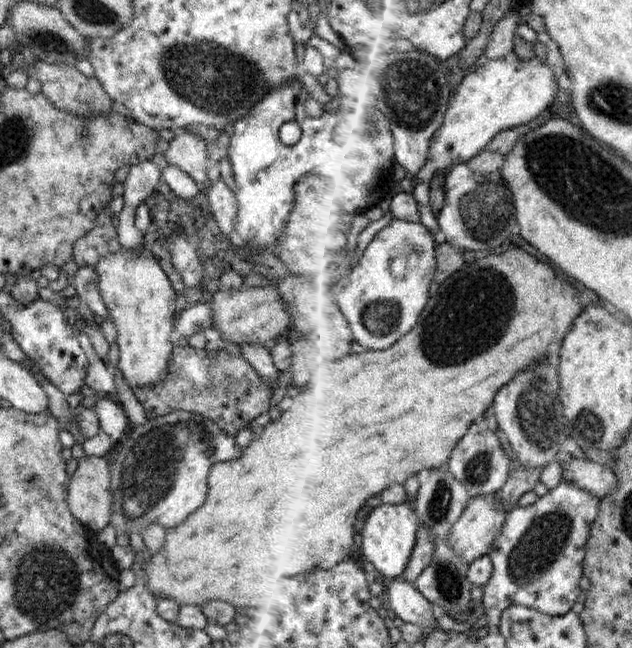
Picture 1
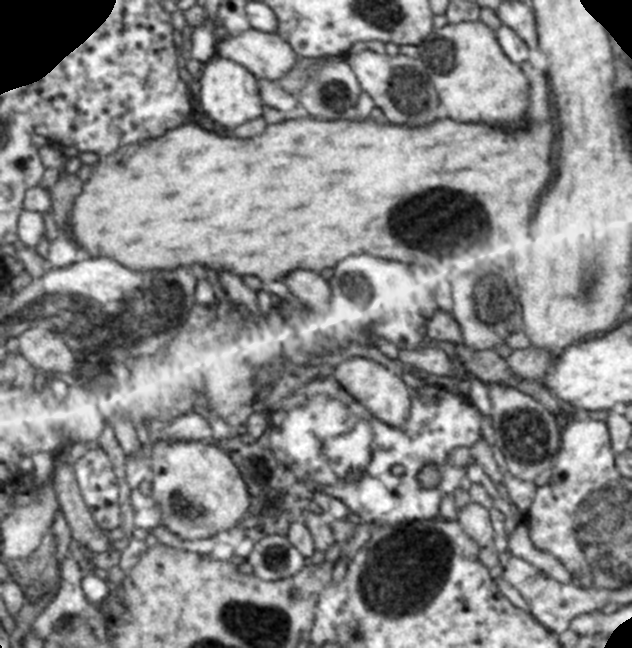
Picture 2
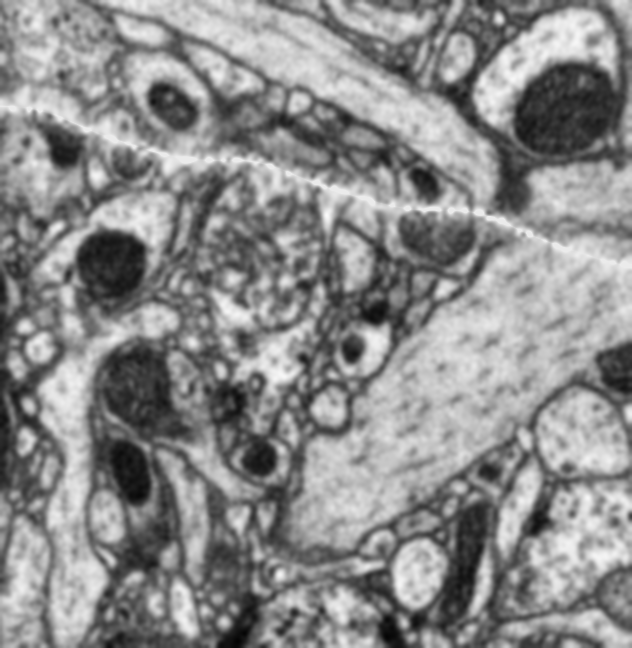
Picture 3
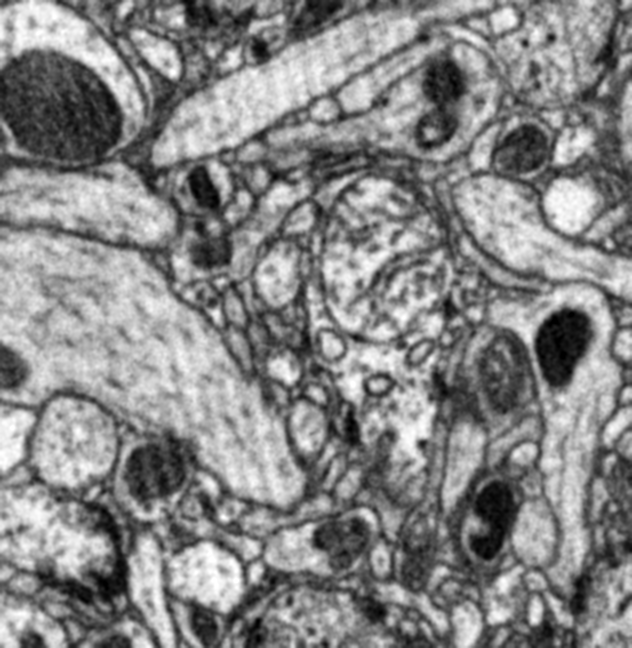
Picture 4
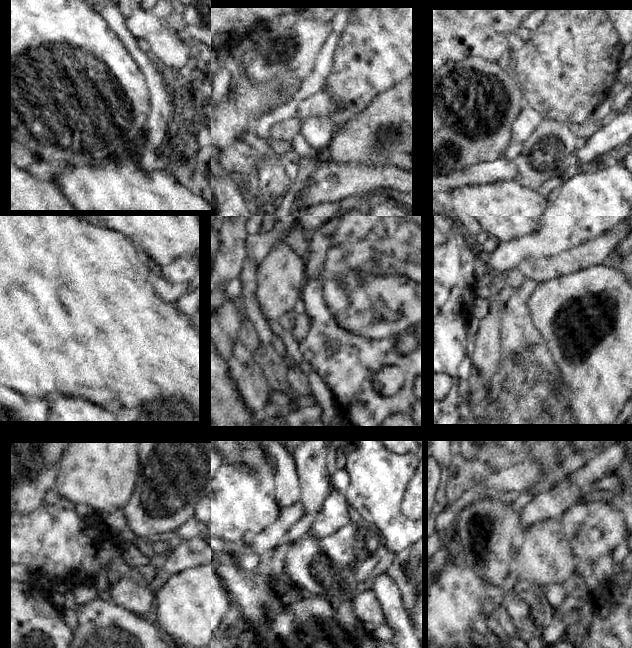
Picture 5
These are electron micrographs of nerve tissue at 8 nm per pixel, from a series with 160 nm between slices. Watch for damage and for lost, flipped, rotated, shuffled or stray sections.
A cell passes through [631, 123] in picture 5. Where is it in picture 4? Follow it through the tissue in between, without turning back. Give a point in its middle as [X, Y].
[573, 142]

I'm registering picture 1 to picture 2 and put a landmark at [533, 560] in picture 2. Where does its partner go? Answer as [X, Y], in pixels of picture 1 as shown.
[330, 7]

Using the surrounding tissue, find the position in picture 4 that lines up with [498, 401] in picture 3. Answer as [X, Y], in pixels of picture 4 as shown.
[142, 399]

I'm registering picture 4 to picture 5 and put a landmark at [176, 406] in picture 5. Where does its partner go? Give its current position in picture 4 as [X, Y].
[188, 418]

